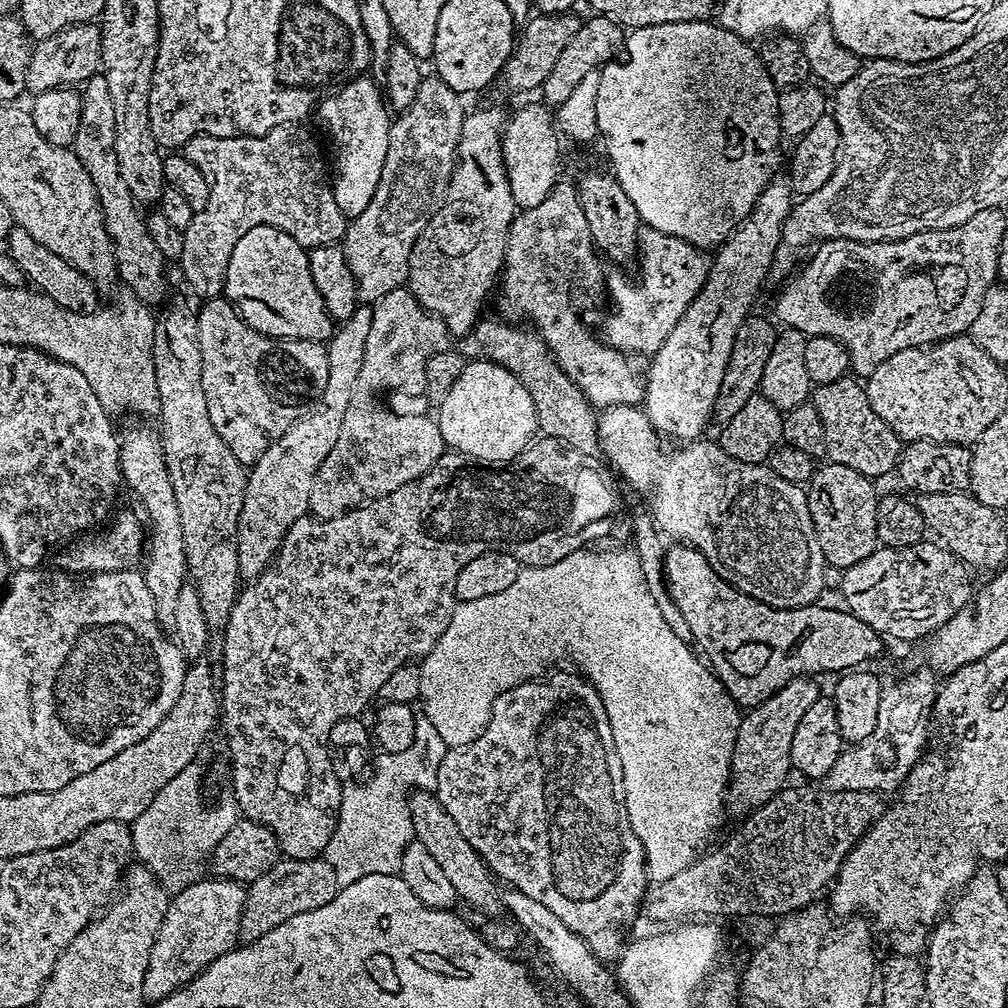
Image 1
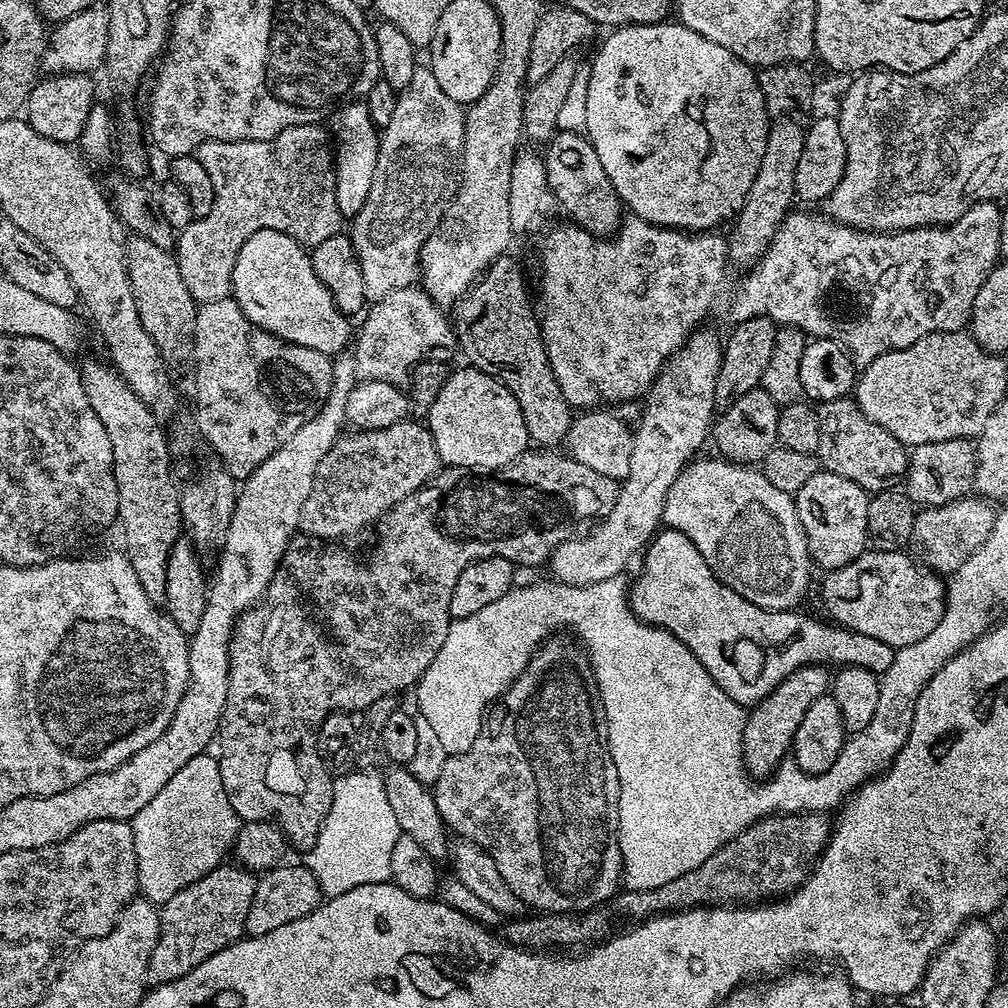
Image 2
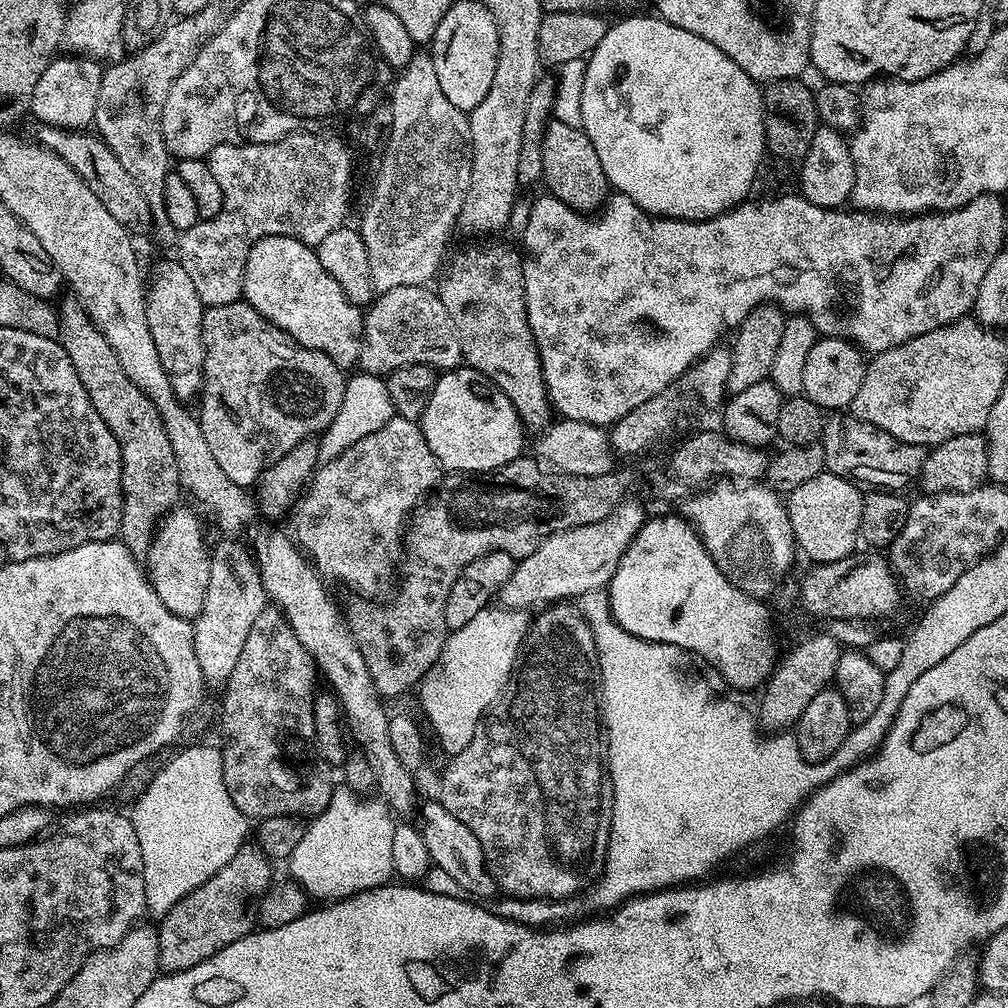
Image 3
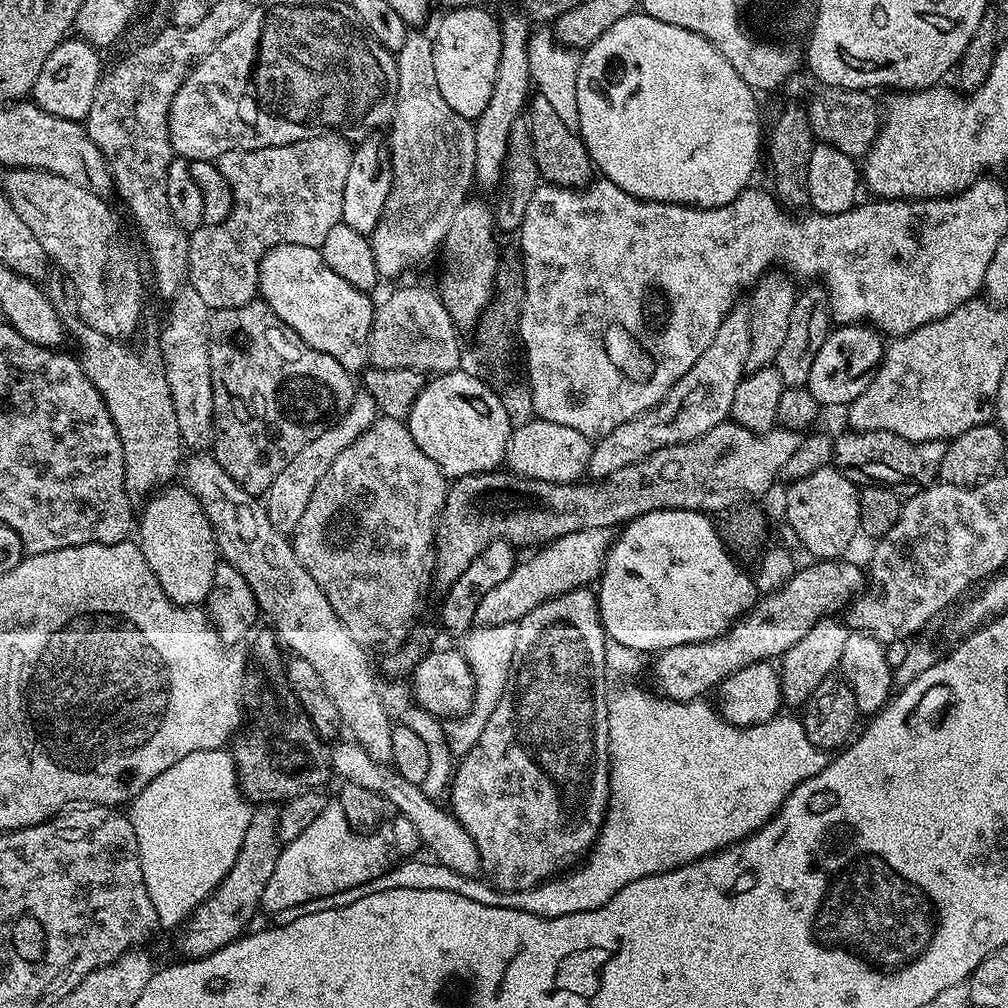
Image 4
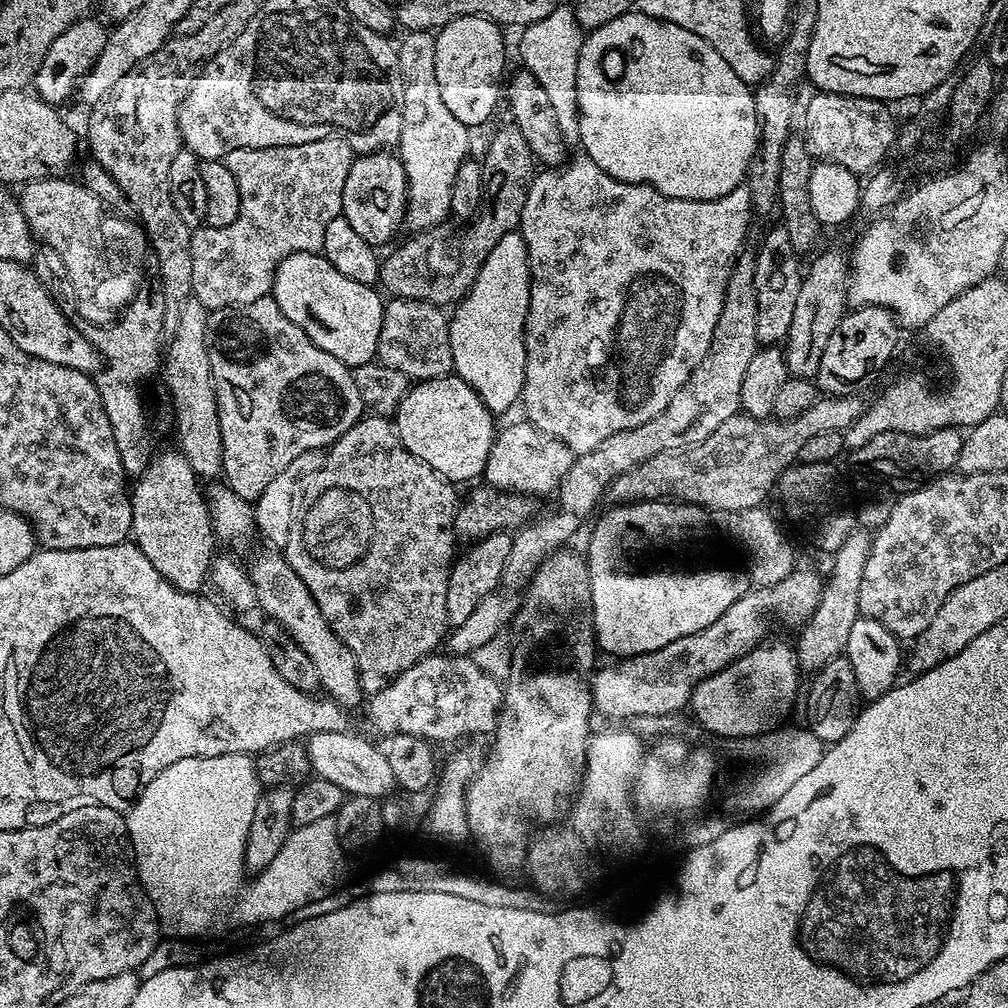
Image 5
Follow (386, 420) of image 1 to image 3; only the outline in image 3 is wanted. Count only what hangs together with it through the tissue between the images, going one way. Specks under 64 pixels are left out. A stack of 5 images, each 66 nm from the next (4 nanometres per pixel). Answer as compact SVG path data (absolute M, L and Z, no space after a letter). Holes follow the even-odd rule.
M415 284L414 286L394 286L394 290L379 293L364 312L364 333L362 334L362 350L358 361L365 373L387 377L388 373L402 366L430 364L437 370L451 370L461 363L462 357L458 346L458 334L454 334L454 325L450 322L450 314L446 314L446 306L442 306L439 295L431 292L431 287ZM393 418L380 430L375 430L374 434L355 442L340 456L328 463L321 463L315 469L306 491L294 508L295 543L325 581L345 584L350 591L356 592L352 594L360 598L387 597L384 595L393 591L394 577L402 560L406 521L413 509L439 485L441 479L440 463L434 450L430 450L419 423Z

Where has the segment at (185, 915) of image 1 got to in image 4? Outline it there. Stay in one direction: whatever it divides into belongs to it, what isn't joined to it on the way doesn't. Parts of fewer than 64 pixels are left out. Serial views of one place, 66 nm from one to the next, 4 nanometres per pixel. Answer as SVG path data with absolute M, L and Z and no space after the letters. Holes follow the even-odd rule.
M261 804L253 807L251 814L250 826L246 826L246 838L242 838L242 846L238 850L238 858L234 858L234 866L179 929L180 937L176 944L180 947L181 957L200 960L222 950L228 944L233 944L245 935L249 927L247 924L260 908L264 887L266 882L270 882L270 874L274 874L274 866L278 866L280 857L282 845L276 837L280 809L276 804Z

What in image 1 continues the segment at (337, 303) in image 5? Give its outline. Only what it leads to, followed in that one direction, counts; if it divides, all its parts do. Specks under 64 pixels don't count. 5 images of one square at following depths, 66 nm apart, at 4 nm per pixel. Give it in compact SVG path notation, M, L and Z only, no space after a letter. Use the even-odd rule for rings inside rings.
M254 226L254 230L246 230L246 234L238 238L238 246L234 246L234 254L230 254L230 262L226 266L223 295L230 301L236 313L264 336L275 336L278 340L324 342L334 331L334 321L329 316L318 294L318 286L314 286L314 278L310 274L308 252L301 244L294 242L290 234L274 226Z

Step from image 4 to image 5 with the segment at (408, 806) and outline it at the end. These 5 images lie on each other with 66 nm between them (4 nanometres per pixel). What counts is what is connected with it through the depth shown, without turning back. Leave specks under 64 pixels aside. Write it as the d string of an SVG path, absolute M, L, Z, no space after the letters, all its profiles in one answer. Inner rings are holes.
M355 731L315 732L307 737L306 751L311 771L316 776L334 782L348 796L374 796L388 798L396 788L396 779L386 762L383 747L371 744L364 736L355 736Z

